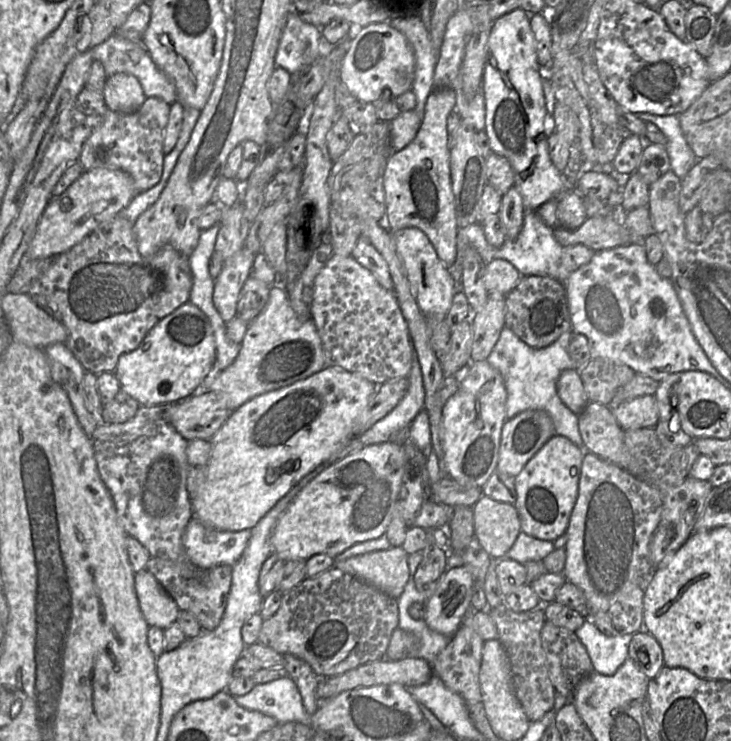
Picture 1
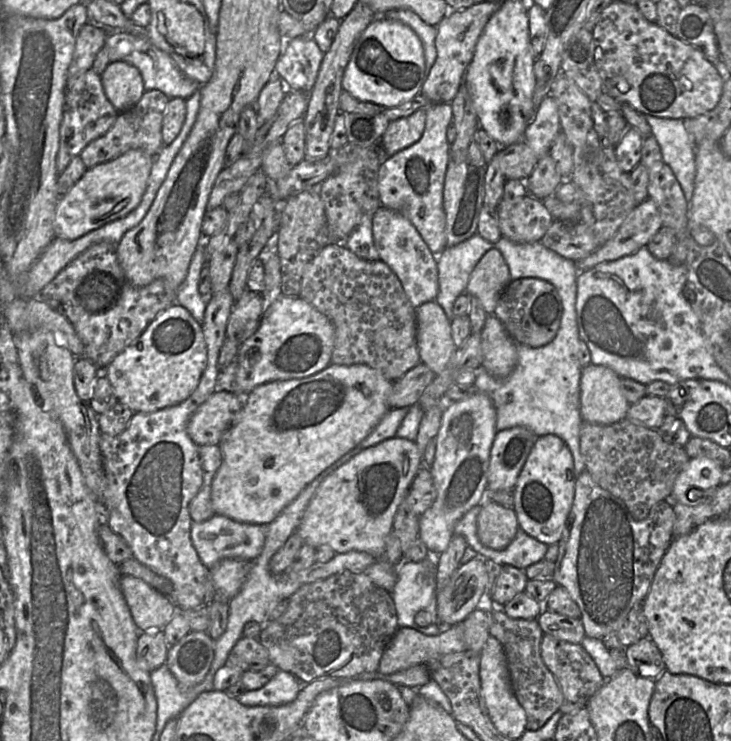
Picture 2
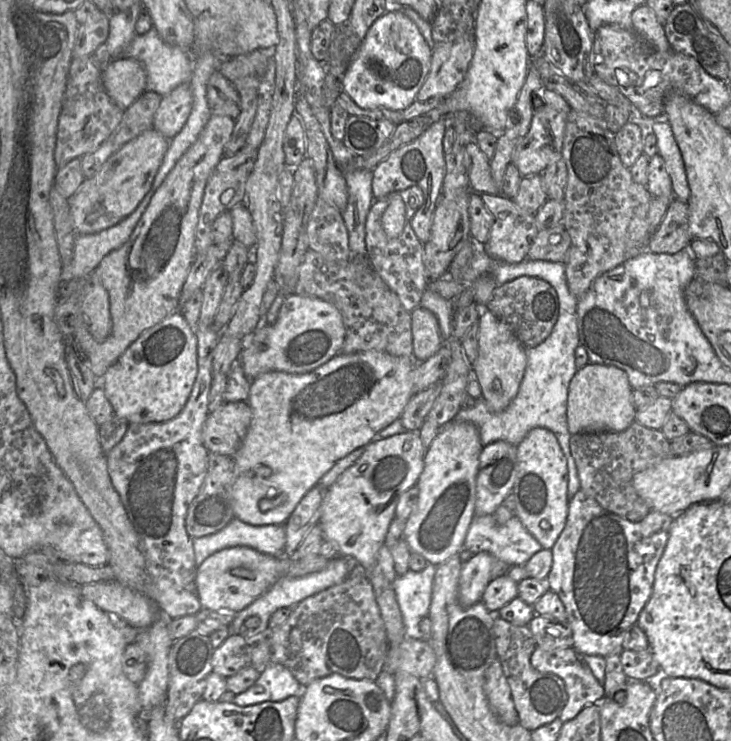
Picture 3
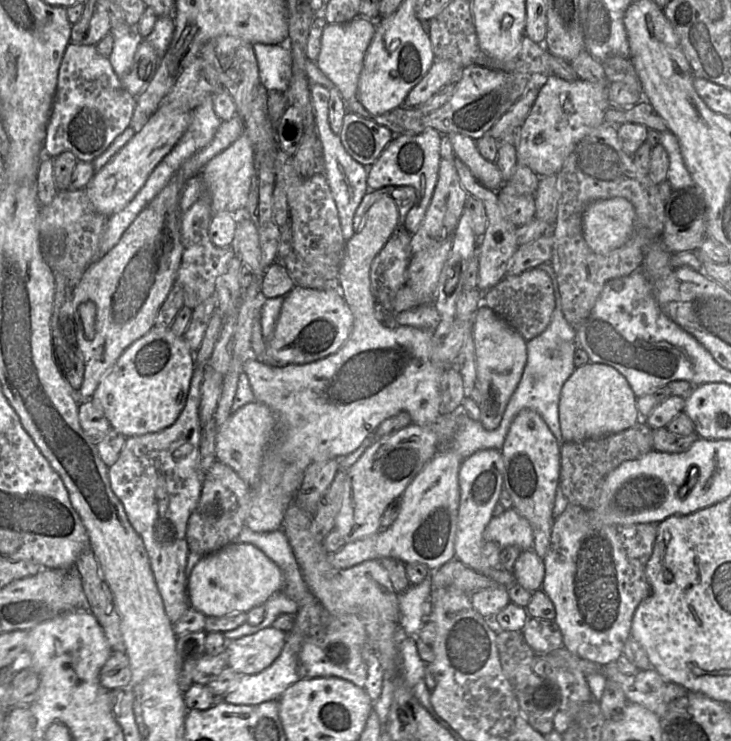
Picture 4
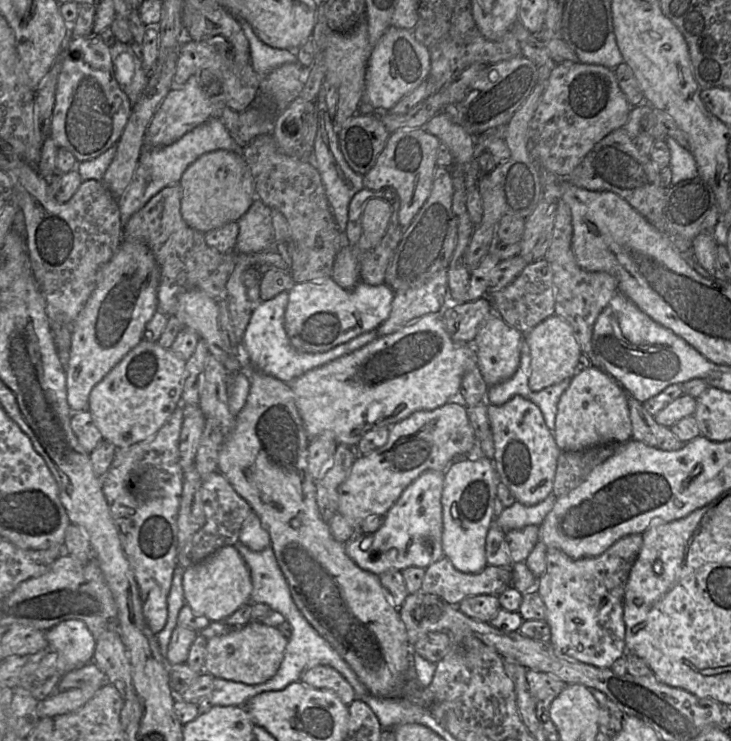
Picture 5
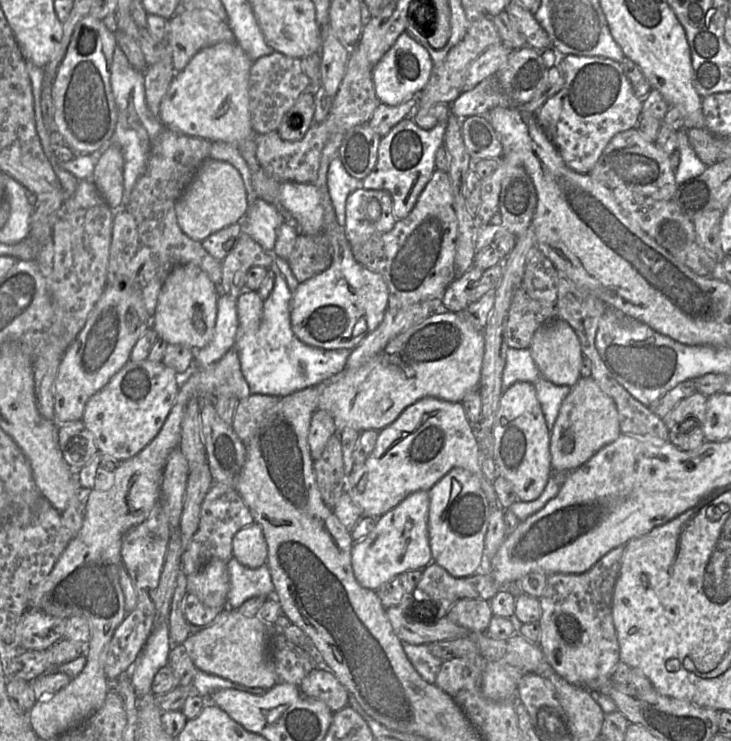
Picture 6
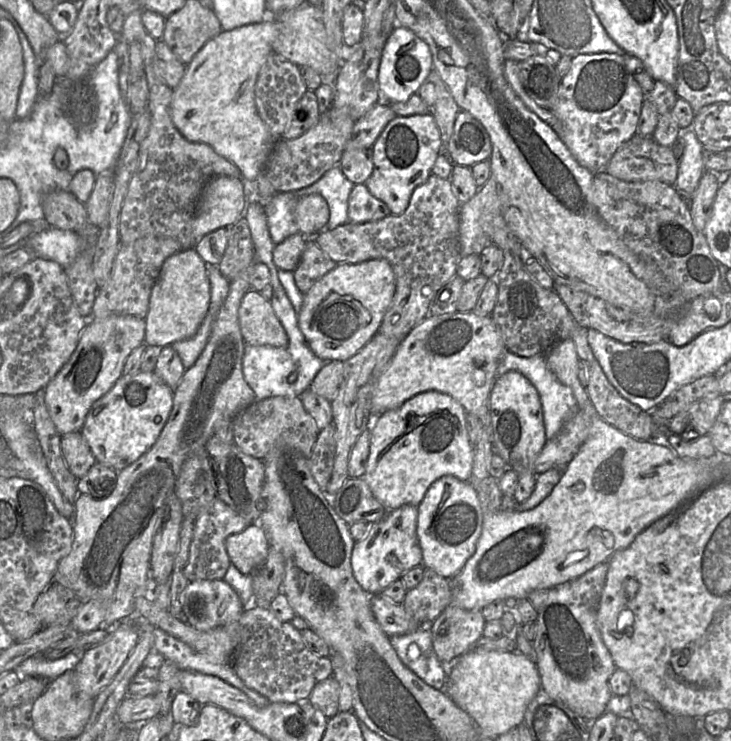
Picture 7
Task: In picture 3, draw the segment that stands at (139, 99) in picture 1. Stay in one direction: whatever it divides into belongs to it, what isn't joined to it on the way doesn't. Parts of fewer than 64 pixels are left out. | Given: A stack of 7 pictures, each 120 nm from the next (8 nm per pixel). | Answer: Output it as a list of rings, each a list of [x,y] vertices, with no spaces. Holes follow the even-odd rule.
[[[134,58],[112,59],[102,81],[107,94],[124,110],[146,91],[145,68]]]

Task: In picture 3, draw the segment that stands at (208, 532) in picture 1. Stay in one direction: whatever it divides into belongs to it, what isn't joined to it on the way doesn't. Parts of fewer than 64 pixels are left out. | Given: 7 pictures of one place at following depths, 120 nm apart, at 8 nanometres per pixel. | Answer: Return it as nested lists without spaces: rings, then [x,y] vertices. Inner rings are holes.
[[[236,518],[214,534],[192,539],[197,566],[213,553],[235,546],[246,546],[263,554],[281,557],[285,542],[284,525],[253,526]]]

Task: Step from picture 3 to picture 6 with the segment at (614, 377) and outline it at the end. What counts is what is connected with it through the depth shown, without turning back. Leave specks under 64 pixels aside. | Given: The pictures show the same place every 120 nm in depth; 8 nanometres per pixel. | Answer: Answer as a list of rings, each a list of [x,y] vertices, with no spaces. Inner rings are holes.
[[[591,376],[580,377],[563,400],[550,434],[552,472],[577,469],[620,434],[619,416],[614,400],[600,389]]]

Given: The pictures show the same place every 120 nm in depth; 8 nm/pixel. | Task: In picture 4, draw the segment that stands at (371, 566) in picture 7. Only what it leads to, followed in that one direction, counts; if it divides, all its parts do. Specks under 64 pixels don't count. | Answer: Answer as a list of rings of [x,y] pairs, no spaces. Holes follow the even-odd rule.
[[[440,450],[401,495],[400,511],[393,524],[371,536],[346,543],[336,552],[329,553],[328,560],[331,565],[343,569],[366,560],[391,557],[405,564],[423,564],[430,571],[454,559],[460,502],[458,474],[462,461],[457,452]]]

